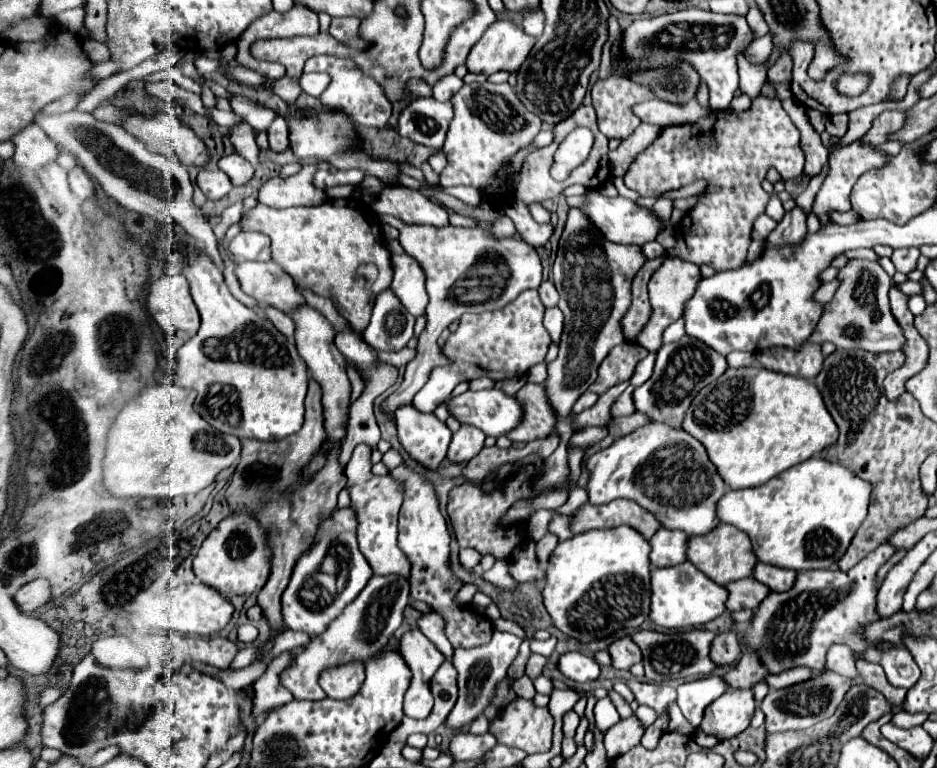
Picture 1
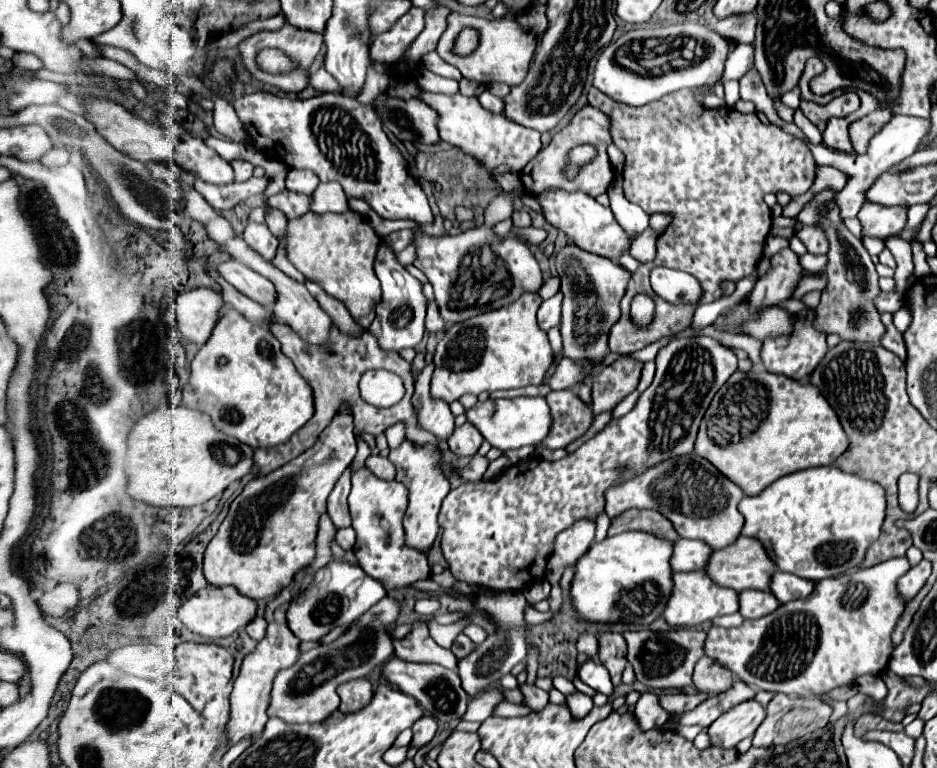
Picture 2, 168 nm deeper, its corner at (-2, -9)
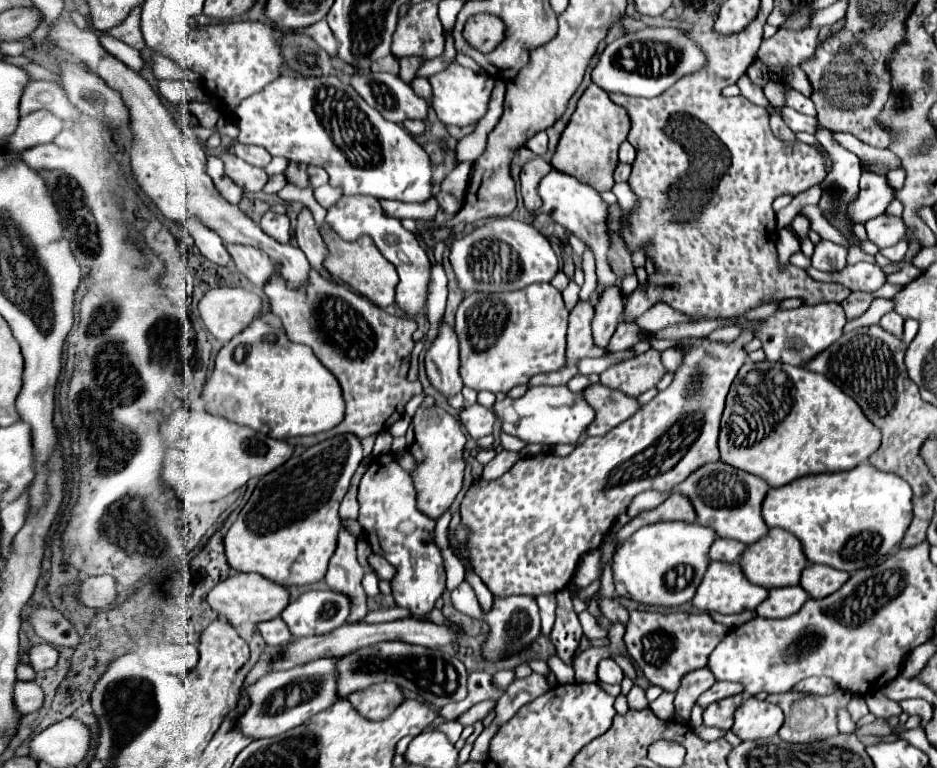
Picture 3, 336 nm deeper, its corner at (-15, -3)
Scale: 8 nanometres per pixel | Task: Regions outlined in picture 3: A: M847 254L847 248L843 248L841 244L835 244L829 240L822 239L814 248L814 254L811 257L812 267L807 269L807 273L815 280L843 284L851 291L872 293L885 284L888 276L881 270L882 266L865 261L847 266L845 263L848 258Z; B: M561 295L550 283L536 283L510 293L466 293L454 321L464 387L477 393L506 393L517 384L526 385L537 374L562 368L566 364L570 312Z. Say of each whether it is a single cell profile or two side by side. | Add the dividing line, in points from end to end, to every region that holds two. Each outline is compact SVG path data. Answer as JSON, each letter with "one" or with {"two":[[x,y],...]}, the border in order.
{"A":{"two":[[846,266],[838,270],[829,271],[811,267]]},"B":"one"}

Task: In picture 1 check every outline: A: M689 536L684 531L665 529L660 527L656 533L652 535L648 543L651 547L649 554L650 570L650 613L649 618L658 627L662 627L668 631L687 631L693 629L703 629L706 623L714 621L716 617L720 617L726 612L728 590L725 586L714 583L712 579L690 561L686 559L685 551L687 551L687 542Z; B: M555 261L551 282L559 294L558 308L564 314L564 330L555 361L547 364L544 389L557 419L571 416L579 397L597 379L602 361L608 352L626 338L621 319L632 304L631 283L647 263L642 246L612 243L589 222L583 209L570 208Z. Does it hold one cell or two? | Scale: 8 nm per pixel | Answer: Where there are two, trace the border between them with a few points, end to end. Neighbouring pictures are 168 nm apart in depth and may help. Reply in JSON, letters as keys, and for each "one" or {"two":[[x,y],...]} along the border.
{"A":{"two":[[687,560],[669,566],[651,568]]},"B":"one"}

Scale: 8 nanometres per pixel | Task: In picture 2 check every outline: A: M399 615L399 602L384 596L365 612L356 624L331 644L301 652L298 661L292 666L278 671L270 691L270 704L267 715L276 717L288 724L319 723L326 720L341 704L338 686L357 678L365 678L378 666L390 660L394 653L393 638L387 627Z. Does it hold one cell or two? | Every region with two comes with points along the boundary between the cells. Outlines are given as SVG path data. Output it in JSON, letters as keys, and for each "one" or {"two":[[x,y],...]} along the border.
{"A":"one"}

